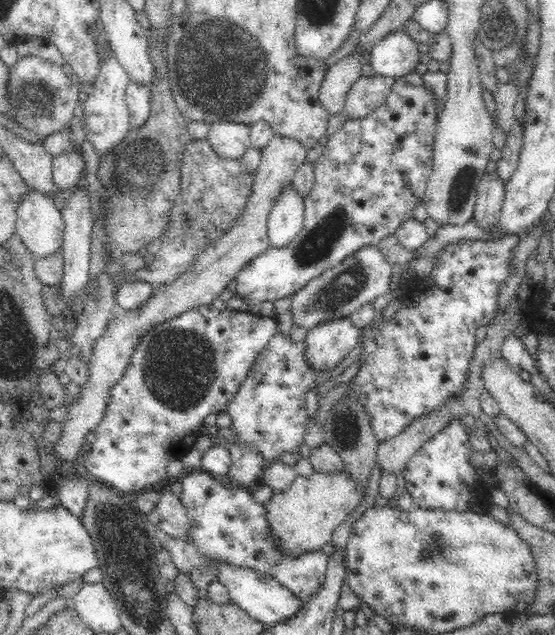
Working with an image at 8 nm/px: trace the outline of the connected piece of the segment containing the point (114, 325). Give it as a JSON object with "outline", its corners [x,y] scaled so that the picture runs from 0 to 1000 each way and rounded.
{"outline":[[[495,209],[470,235],[470,255],[456,272],[461,288],[454,294],[440,335],[427,345],[423,356],[384,387],[371,387],[366,397],[357,400],[355,416],[341,428],[324,431],[317,443],[292,449],[286,457],[279,452],[265,476],[229,493],[213,490],[193,509],[191,521],[166,542],[166,559],[157,572],[159,609],[144,613],[144,622],[133,635],[128,630],[121,631],[123,660],[112,665],[115,682],[95,702],[108,723],[135,728],[142,712],[151,710],[157,702],[151,688],[159,679],[169,679],[187,658],[196,617],[204,605],[218,597],[216,591],[223,591],[223,578],[238,562],[238,546],[245,546],[252,531],[267,524],[267,518],[274,518],[281,509],[292,509],[295,502],[323,498],[339,487],[375,480],[389,468],[405,466],[407,449],[425,436],[425,430],[488,387],[481,369],[481,345],[490,317],[528,285],[535,263],[541,263],[551,250],[553,235],[539,222]]]}

